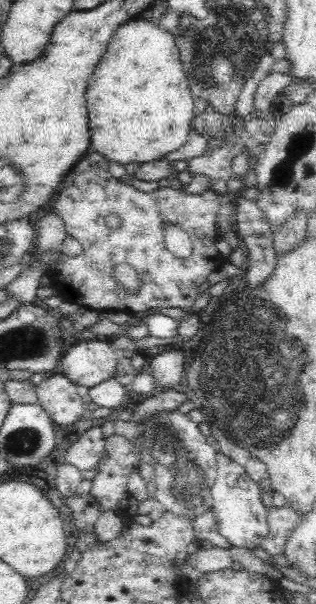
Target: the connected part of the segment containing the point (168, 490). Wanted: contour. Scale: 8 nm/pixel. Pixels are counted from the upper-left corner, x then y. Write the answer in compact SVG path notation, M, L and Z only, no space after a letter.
M180 410L156 412L139 422L142 450L141 464L154 469L155 496L158 507L177 516L188 516L193 520L204 514L213 505L212 486L217 478L218 450L210 446L207 437L200 431L199 424L189 414Z

